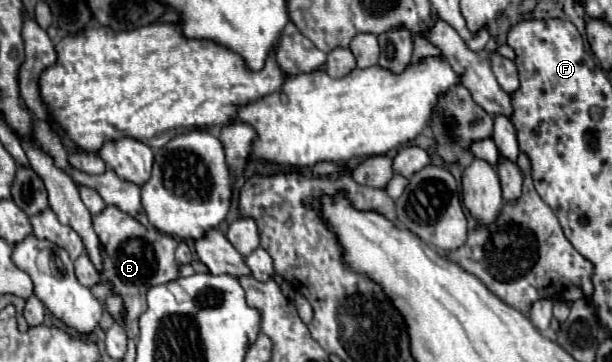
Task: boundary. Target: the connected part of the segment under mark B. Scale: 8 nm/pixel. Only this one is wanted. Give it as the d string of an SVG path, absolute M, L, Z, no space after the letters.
M105 207L97 217L93 217L93 227L101 239L101 247L105 253L105 279L121 297L125 297L127 319L123 327L131 339L139 337L137 319L145 311L145 293L149 287L169 283L179 277L179 263L175 261L177 241L171 235L165 235L153 227L141 225L135 217L119 211L117 207Z

